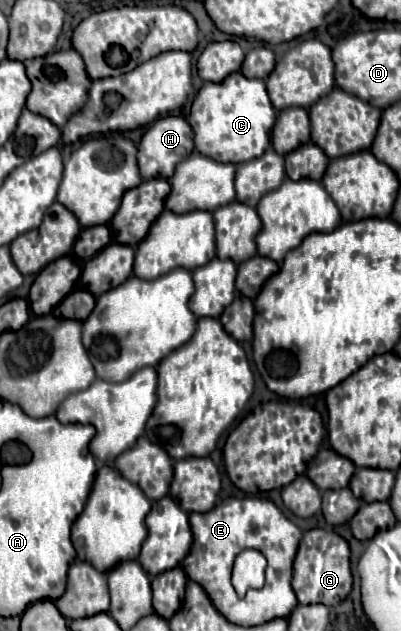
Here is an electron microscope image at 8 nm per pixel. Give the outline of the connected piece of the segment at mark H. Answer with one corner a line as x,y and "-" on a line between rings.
180,116
156,120
142,136
138,146
138,164
144,180
170,178
174,166
194,150
192,128

